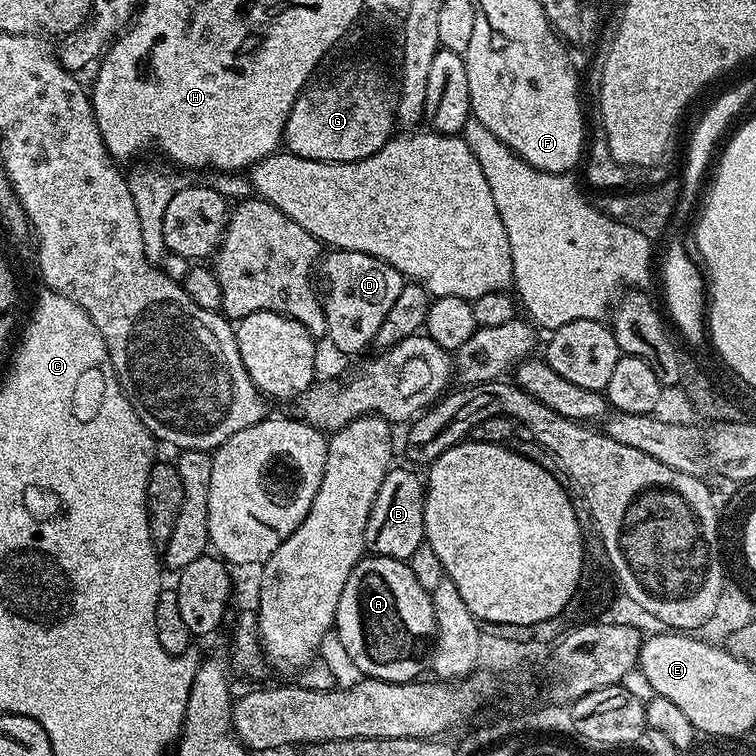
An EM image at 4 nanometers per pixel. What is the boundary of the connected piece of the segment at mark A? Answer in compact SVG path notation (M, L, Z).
M365 555L354 566L342 598L338 598L334 636L340 639L346 655L352 659L354 667L365 677L385 680L395 684L411 684L417 679L420 667L425 667L436 634L436 619L430 593L418 586L414 574L410 574L407 563L385 556Z

